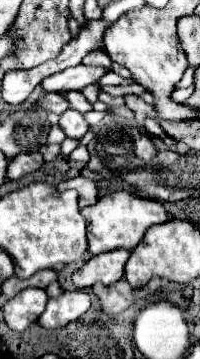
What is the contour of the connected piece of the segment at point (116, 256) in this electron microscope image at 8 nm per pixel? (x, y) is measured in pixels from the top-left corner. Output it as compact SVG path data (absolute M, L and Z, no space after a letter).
M115 249L109 253L93 255L89 261L85 261L73 273L73 283L77 289L93 287L95 283L111 285L111 283L123 279L127 259L129 259L129 251L125 251L125 249Z

